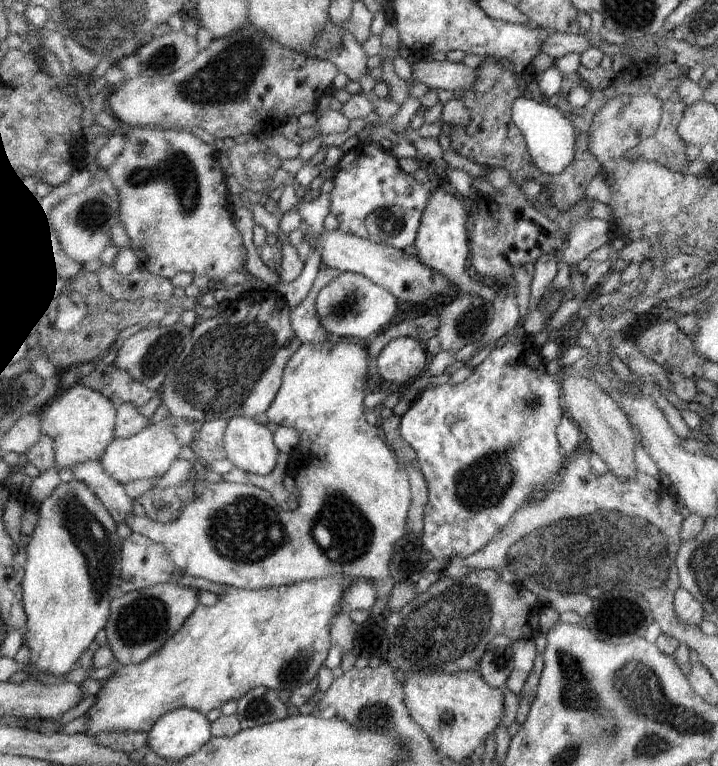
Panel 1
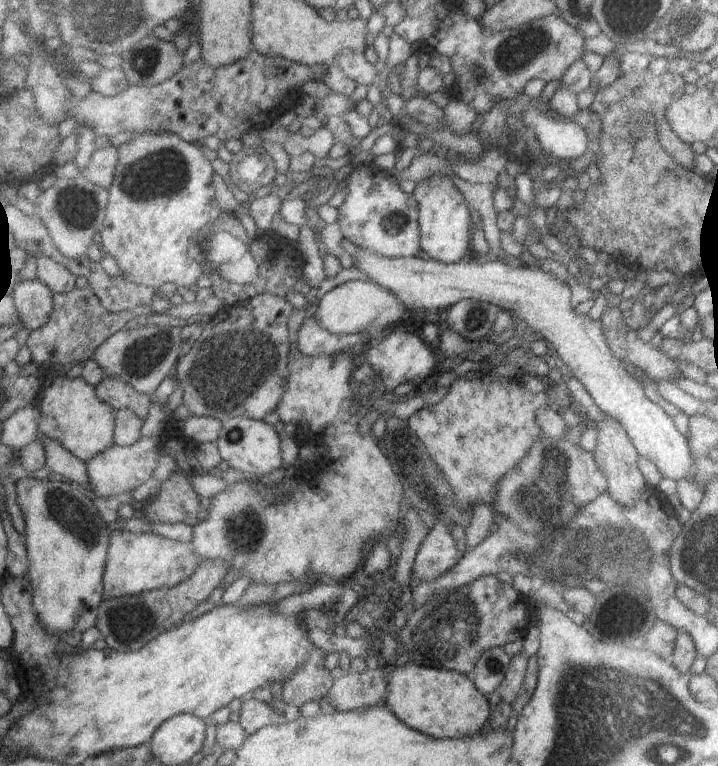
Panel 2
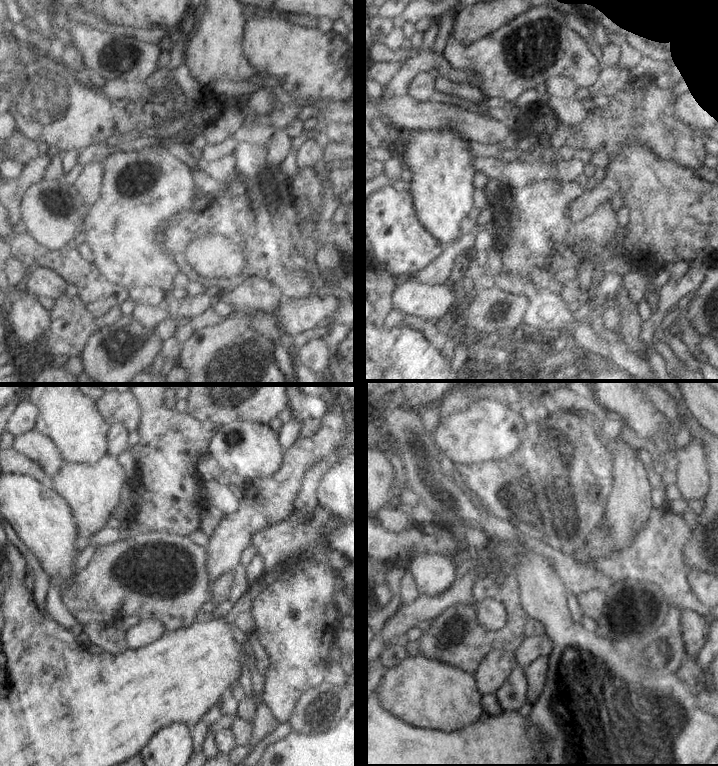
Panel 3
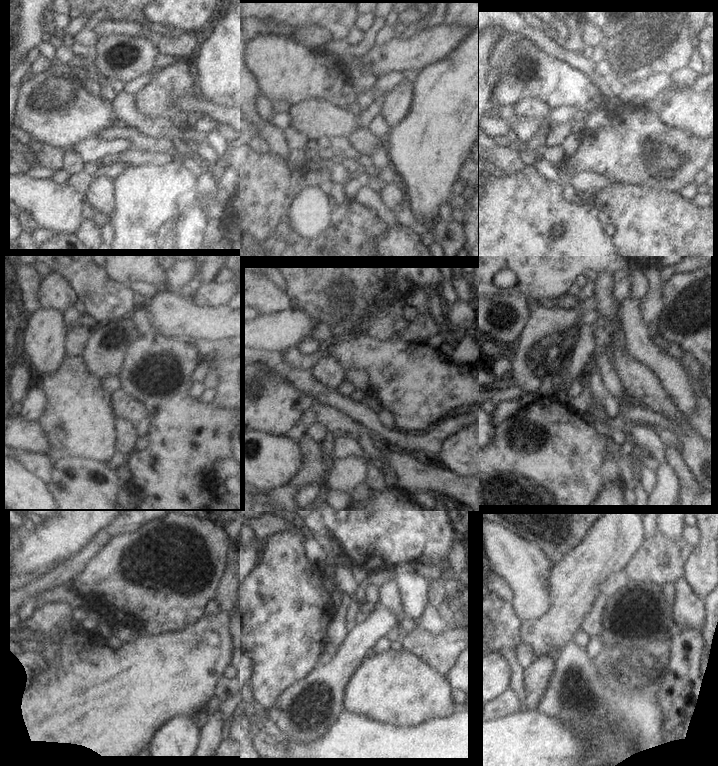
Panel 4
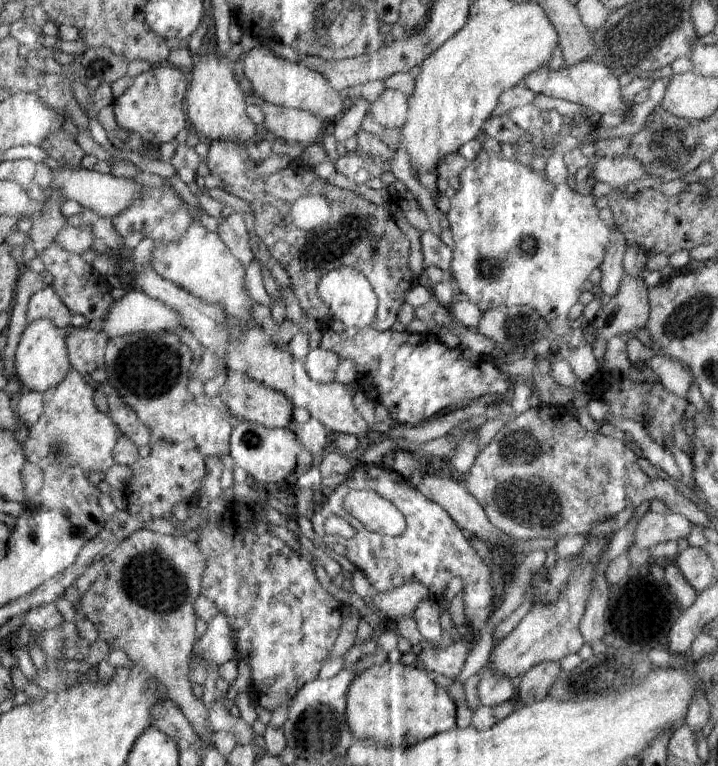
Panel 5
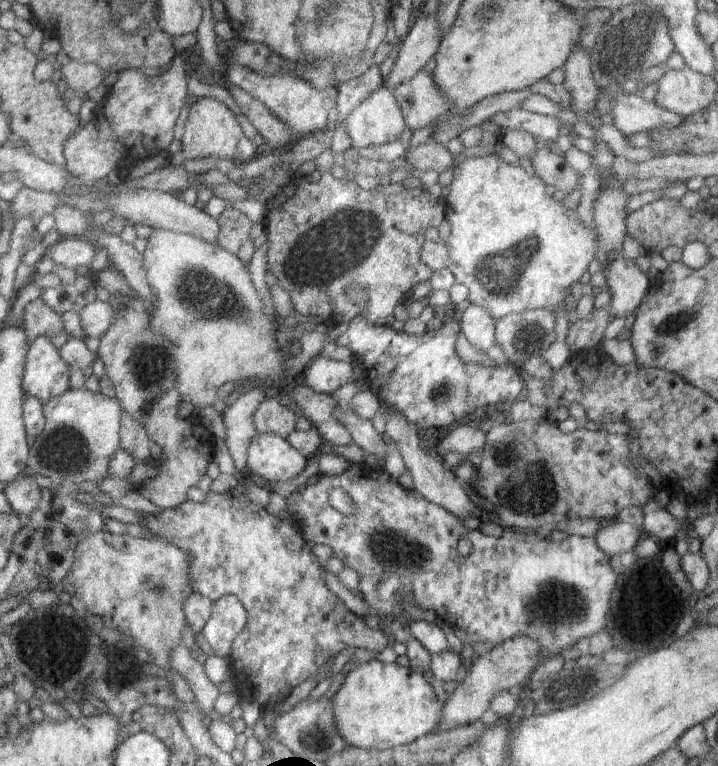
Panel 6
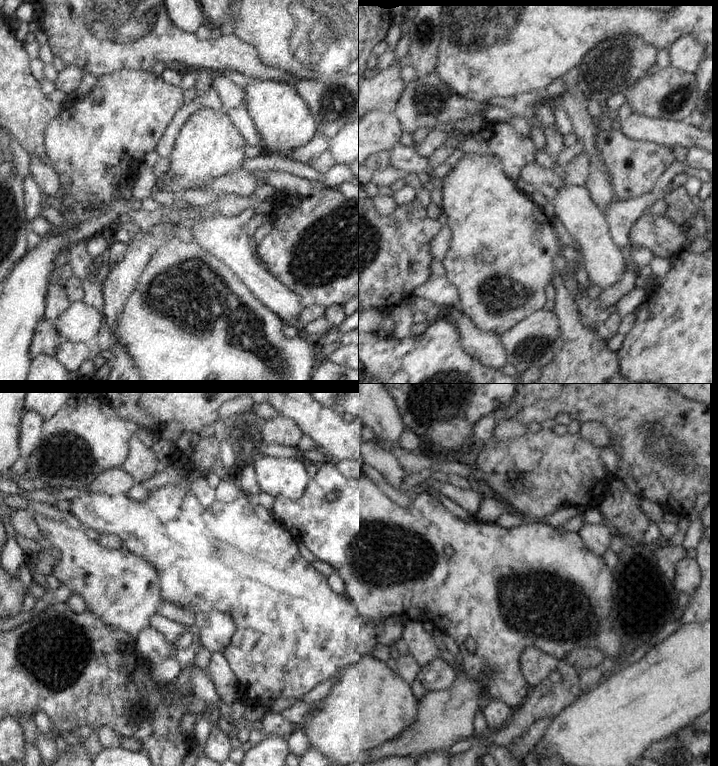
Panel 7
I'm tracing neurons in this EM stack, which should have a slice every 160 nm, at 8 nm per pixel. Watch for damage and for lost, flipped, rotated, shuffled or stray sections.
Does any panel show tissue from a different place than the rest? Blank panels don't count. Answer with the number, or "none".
none

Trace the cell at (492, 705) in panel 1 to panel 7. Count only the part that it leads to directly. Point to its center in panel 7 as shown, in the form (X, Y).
(361, 704)

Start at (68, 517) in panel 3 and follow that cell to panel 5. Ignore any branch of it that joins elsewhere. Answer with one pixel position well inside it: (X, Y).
(1, 458)

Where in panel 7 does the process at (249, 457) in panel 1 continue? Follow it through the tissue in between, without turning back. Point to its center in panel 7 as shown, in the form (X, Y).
(284, 478)

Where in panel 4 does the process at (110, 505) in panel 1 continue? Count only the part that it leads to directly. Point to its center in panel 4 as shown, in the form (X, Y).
(18, 434)

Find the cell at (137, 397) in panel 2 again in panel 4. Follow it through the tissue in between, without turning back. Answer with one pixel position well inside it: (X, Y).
(125, 406)

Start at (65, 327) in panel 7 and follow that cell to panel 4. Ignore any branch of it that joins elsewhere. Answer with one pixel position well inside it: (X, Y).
(174, 315)

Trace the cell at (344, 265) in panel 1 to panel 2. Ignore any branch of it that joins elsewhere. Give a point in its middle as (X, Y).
(543, 301)

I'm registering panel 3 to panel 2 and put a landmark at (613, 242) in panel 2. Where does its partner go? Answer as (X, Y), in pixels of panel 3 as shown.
(619, 237)

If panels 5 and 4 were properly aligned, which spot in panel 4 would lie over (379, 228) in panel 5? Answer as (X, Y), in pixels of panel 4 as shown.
(378, 230)

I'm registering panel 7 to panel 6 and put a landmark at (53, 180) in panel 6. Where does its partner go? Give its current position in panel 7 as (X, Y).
(52, 176)

